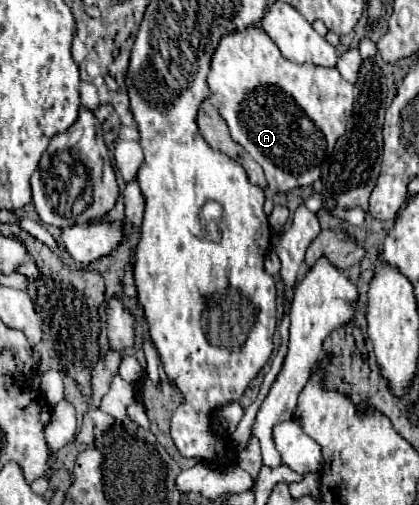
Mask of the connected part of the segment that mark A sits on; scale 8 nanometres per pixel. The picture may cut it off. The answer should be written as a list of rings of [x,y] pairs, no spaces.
[[[256,25],[244,27],[242,31],[230,31],[220,39],[210,59],[208,89],[212,105],[226,121],[232,139],[242,145],[256,163],[260,163],[268,179],[268,189],[278,193],[308,187],[320,179],[322,161],[332,153],[338,137],[346,129],[348,117],[352,115],[352,83],[348,83],[336,67],[284,59],[278,45]]]

